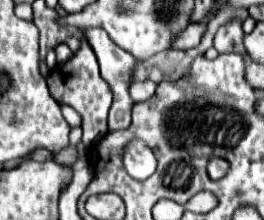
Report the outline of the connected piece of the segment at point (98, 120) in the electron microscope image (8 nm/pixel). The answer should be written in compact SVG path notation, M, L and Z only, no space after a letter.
M80 40L78 52L68 60L68 74L64 74L62 68L54 68L46 76L46 82L48 82L50 94L54 96L56 102L72 106L84 118L84 134L82 134L84 144L92 146L100 138L104 138L104 134L108 132L106 120L108 120L108 110L110 110L110 104L112 104L112 92L110 92L108 84L102 80L102 76L98 72L96 56L94 56L94 52L92 52L92 48L88 46L86 40Z

